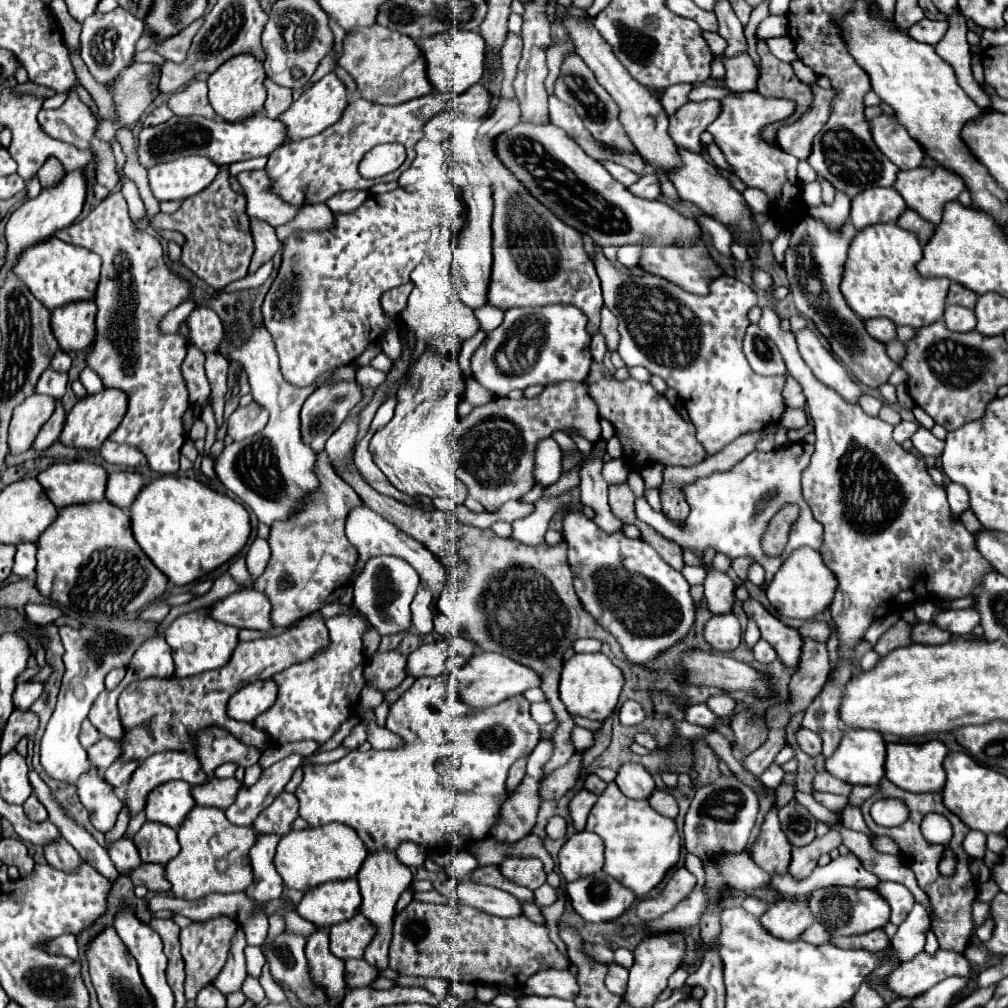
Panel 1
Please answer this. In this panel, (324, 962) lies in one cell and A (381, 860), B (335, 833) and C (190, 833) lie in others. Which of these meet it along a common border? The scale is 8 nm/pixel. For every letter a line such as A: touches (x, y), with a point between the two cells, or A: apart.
A: apart
B: apart
C: apart

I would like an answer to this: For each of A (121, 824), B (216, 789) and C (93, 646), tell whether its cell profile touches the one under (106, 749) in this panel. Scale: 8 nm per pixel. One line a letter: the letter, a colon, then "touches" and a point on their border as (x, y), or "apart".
A: apart
B: apart
C: touches (88, 758)

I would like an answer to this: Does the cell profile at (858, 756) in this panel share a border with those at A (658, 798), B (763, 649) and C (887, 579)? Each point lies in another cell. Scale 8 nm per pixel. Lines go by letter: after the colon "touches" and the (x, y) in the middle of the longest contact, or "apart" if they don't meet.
A: apart
B: apart
C: touches (836, 747)

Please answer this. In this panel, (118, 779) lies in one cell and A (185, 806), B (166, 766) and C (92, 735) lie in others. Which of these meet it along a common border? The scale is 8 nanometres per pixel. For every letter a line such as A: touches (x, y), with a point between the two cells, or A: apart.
A: apart
B: touches (133, 772)
C: apart

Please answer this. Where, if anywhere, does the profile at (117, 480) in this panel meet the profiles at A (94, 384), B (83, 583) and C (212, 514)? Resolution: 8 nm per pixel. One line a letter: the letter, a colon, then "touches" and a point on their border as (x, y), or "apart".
A: apart
B: touches (116, 504)
C: touches (137, 496)

